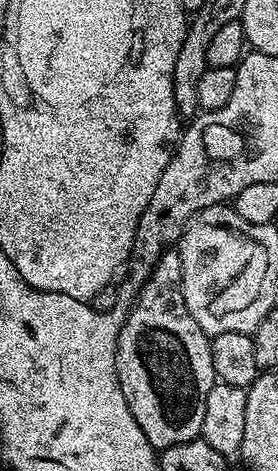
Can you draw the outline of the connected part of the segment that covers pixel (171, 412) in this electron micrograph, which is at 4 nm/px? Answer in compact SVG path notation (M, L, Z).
M166 251L161 255L152 268L151 275L138 290L136 299L136 306L129 311L128 318L122 321L118 329L116 374L122 387L122 395L126 395L126 403L138 427L142 427L146 439L150 439L150 443L159 451L200 437L202 415L206 415L206 395L210 395L210 387L217 384L212 343L186 307L179 252Z

